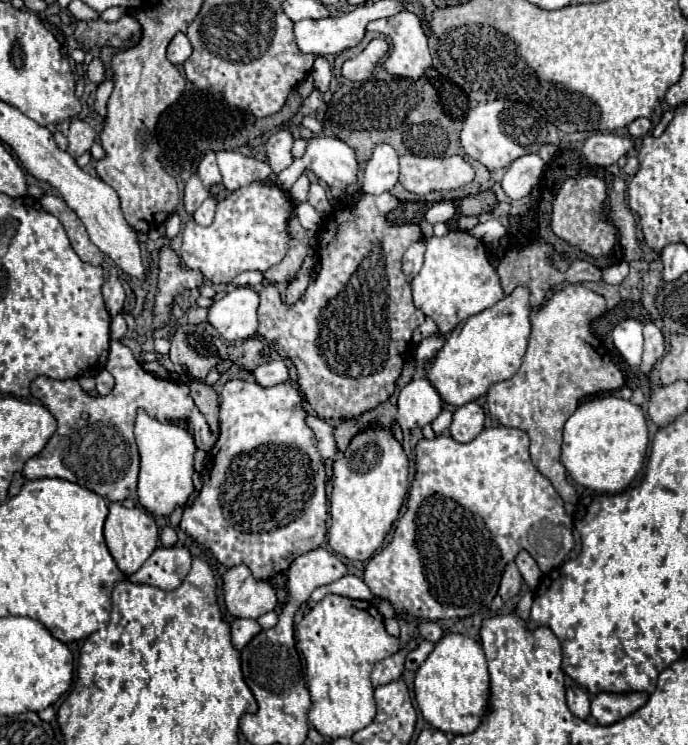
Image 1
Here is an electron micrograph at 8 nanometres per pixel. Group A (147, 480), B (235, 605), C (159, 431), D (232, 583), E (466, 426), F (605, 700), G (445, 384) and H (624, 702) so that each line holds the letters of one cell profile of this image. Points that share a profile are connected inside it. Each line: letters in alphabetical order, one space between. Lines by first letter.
A C
B D
E
F H
G

